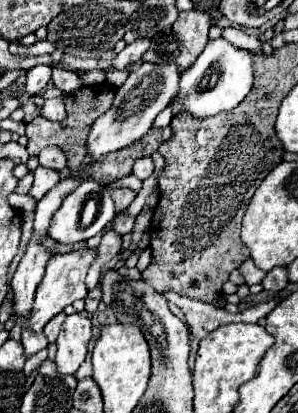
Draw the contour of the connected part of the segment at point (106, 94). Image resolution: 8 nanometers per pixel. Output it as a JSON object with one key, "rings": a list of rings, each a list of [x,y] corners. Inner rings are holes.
{"rings":[[[109,82],[93,84],[93,86],[81,86],[79,90],[75,90],[71,94],[65,94],[67,118],[63,122],[51,122],[43,116],[37,116],[33,122],[27,124],[27,138],[29,138],[27,152],[29,152],[29,156],[39,156],[39,152],[45,146],[59,146],[67,156],[69,170],[73,174],[79,174],[83,180],[95,180],[95,182],[107,186],[107,184],[111,184],[111,182],[115,182],[123,176],[129,176],[131,168],[133,168],[133,162],[139,156],[151,156],[165,140],[171,138],[171,128],[169,126],[167,128],[153,128],[153,130],[147,132],[147,136],[143,140],[137,140],[135,144],[129,144],[123,150],[105,154],[101,158],[91,158],[89,152],[87,152],[87,146],[85,146],[89,130],[91,130],[93,122],[97,120],[97,114],[103,114],[103,110],[107,110],[111,106],[113,94],[115,94],[115,86],[111,86]]]}

